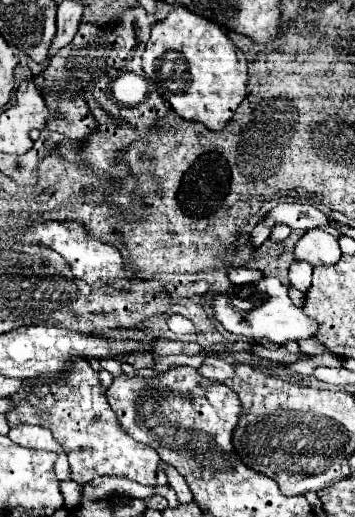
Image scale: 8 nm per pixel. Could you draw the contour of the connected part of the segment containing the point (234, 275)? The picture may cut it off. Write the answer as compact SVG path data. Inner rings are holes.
M229 266L229 268L227 268L227 274L229 274L229 280L231 280L233 284L243 284L243 282L261 280L261 272L249 270L249 268L241 268L241 266Z

